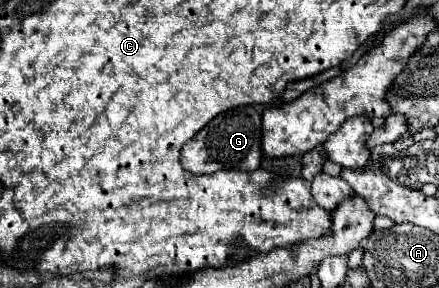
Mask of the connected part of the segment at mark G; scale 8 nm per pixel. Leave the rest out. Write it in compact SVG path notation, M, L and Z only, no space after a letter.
M251 105L217 115L183 147L181 163L195 175L211 175L221 169L257 169L261 163L261 115Z

